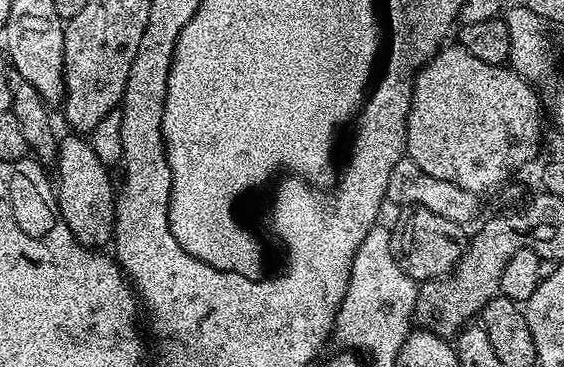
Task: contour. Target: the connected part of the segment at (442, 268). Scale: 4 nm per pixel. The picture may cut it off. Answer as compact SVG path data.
M419 206L407 209L403 214L406 215L392 226L390 236L396 264L400 264L406 275L419 284L429 282L431 278L445 278L461 260L463 249L467 245L467 235L462 235L463 227Z

